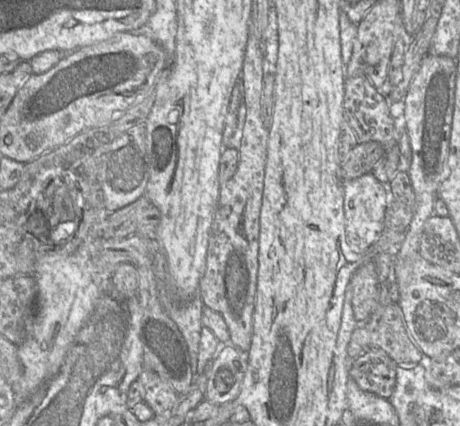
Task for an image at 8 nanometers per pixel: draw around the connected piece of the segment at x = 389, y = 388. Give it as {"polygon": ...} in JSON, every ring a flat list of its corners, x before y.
{"polygon":[[371,349,350,363,349,376,360,389,389,399,396,383,398,364,382,349]]}

